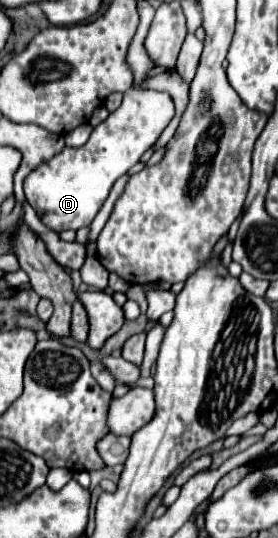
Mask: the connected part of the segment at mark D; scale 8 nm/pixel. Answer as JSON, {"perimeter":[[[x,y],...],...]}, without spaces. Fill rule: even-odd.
{"perimeter":[[[129,89],[123,95],[119,109],[123,109],[123,105],[131,105],[131,109],[151,109],[151,115],[109,115],[93,129],[89,141],[83,147],[63,147],[61,153],[25,177],[23,189],[27,201],[35,207],[41,221],[55,233],[63,229],[77,231],[79,227],[89,227],[107,199],[113,183],[125,175],[129,167],[139,163],[141,155],[159,139],[175,115],[171,95],[161,91]]]}

